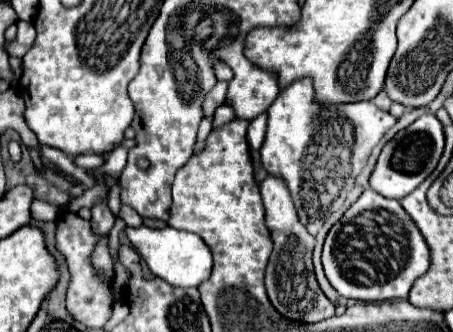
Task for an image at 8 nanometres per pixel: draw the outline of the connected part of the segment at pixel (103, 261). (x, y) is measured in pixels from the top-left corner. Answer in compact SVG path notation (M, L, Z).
M104 238L104 240L96 246L96 250L94 250L94 254L92 254L92 264L94 264L96 270L106 272L110 278L114 276L112 258L110 258L110 254L108 254L108 238Z

